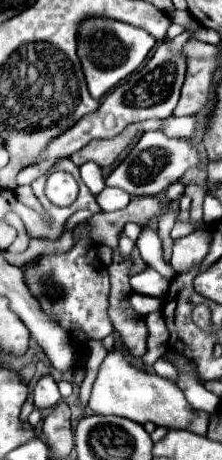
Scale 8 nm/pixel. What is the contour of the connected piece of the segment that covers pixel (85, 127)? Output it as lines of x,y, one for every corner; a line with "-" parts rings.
163,41
161,45
157,45
153,57
147,63
143,63
137,71
133,71
125,81
121,81
113,91
109,91
103,97
103,101
95,113
81,117
73,127
63,131
59,137
51,139
49,145
45,147
45,151
33,161
33,165
41,163
45,159
71,157
75,151
79,151
93,139
109,139
109,137
119,135
129,123
171,117
171,113
179,101
179,91
181,91
181,85
185,79
185,71
187,71
187,63
185,63
183,49
173,51
169,47
169,41

